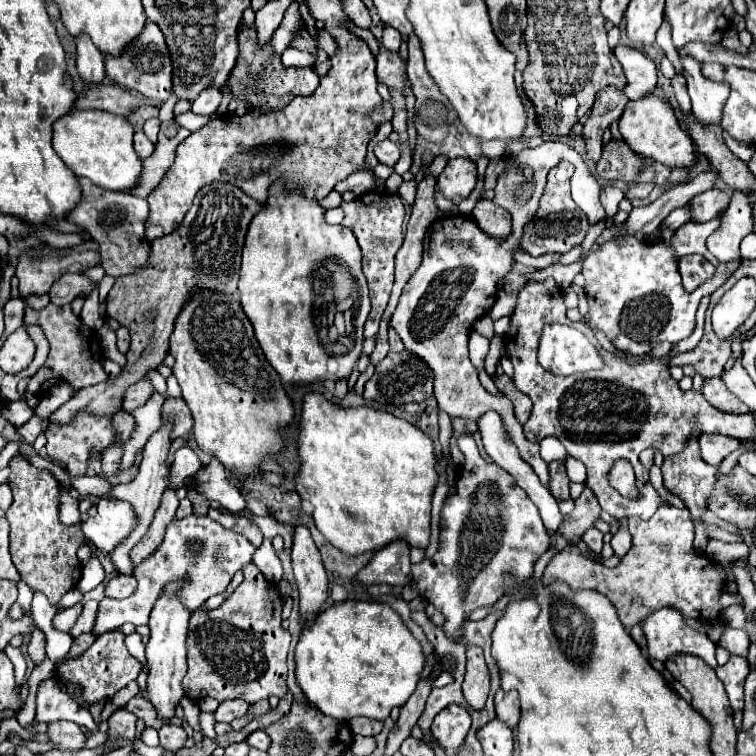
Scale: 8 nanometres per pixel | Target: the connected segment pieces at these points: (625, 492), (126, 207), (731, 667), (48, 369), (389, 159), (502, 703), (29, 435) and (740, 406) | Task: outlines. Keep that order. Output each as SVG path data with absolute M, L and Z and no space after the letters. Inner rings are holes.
M617 460L615 466L609 472L609 484L625 498L635 500L637 498L637 486L635 486L635 474L633 466L627 460Z
M79 178L83 200L81 206L77 206L69 214L69 222L85 228L91 238L99 244L101 252L101 266L109 276L127 276L133 272L139 272L149 262L151 242L147 244L145 238L145 222L149 218L149 206L145 198L137 198L133 194L123 192L109 192L95 184L91 184L87 178Z
M731 654L729 662L725 666L717 666L715 672L719 680L725 684L727 696L731 700L731 708L741 710L743 708L743 684L745 684L747 674L751 672L747 658Z
M49 304L41 312L35 312L35 310L27 308L25 310L25 324L39 324L41 330L45 332L49 344L51 344L51 350L49 350L49 356L47 356L45 364L41 366L41 370L27 384L29 392L45 394L57 382L67 382L77 392L85 386L93 386L93 384L99 384L99 382L107 380L107 374L101 366L101 358L93 356L93 342L95 342L93 330L83 326L81 318L77 318L71 312L71 306Z
M383 140L383 142L377 142L375 148L373 148L377 160L385 166L395 166L395 162L399 160L399 152L397 148L391 144L391 140Z
M501 688L495 694L495 710L497 710L497 718L503 720L509 728L515 728L521 716L519 710L519 696L511 690L511 692L503 692Z
M35 416L35 418L31 418L27 424L19 426L19 428L17 428L17 434L19 434L25 442L33 444L33 442L35 442L35 438L39 436L39 432L41 432L41 430L45 430L45 428L47 428L47 422L41 422L41 420Z
M711 378L703 384L703 396L707 398L707 402L711 406L715 406L717 410L723 412L731 412L731 414L745 414L749 412L749 408L725 388L725 382L721 378Z

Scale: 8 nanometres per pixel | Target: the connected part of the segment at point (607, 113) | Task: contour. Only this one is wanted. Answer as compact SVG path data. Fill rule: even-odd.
M607 86L597 94L591 116L583 124L583 132L581 132L589 160L599 162L601 148L603 148L603 142L601 142L603 130L621 116L625 104L627 104L627 98L621 94L617 86Z

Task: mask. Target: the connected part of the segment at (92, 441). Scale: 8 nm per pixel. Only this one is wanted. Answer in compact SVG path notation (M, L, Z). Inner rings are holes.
M79 412L69 424L49 424L47 428L45 450L51 460L65 464L69 476L83 476L91 452L103 452L111 442L117 440L117 432L111 426L111 416L95 416L89 412Z

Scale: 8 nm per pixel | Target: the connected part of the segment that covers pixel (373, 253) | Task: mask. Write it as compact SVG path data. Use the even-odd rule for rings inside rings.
M369 192L369 194L357 196L353 202L341 202L341 208L345 212L341 226L349 228L355 234L363 252L363 274L369 282L369 292L371 292L371 302L373 302L371 314L365 322L365 338L375 338L379 330L379 320L389 302L389 292L393 286L393 258L403 244L401 226L405 218L405 208L399 196L389 196L381 192Z

